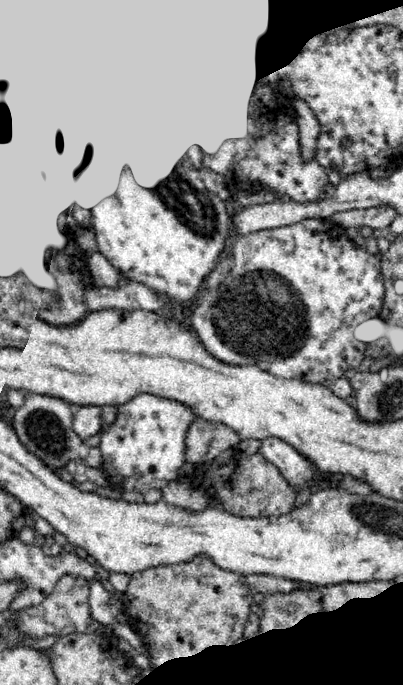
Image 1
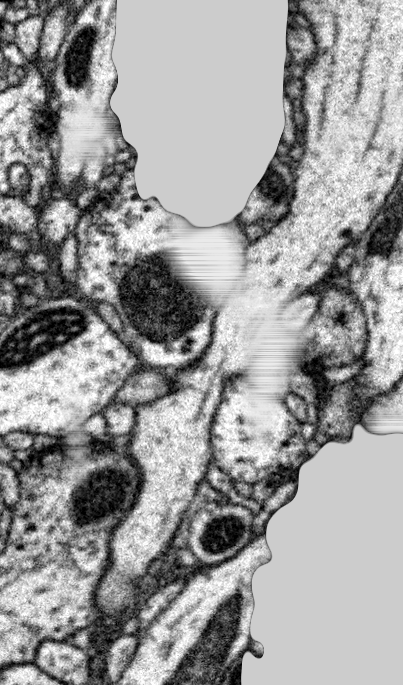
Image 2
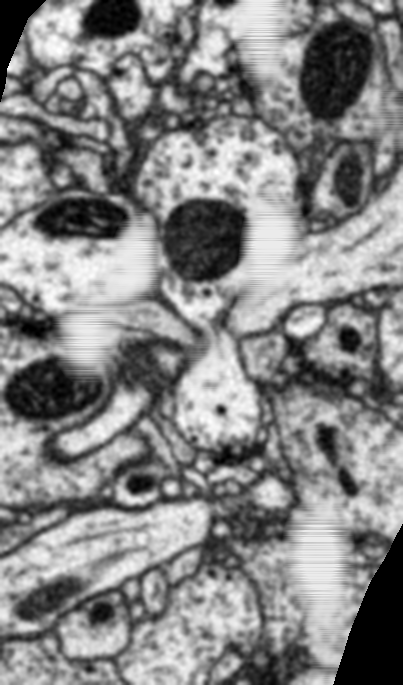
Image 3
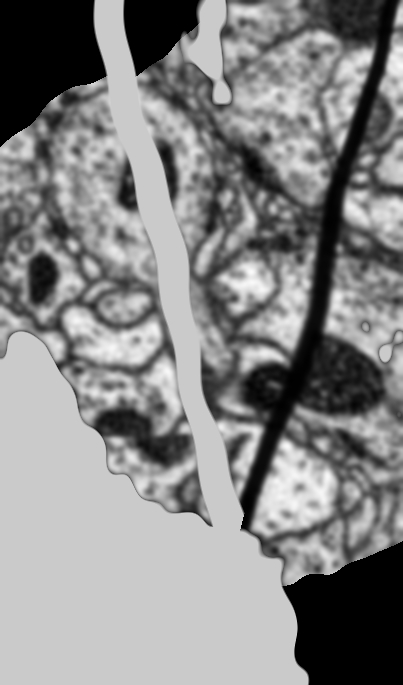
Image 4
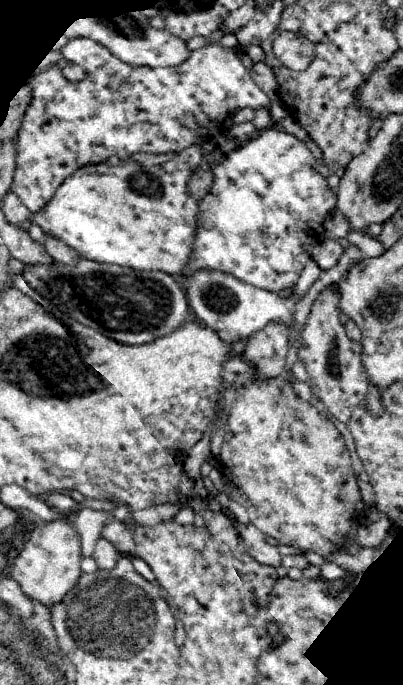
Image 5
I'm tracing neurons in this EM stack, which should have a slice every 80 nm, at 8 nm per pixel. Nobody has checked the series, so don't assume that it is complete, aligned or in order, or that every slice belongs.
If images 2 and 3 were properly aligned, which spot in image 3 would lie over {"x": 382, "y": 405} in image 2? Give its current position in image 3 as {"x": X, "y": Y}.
{"x": 347, "y": 439}

